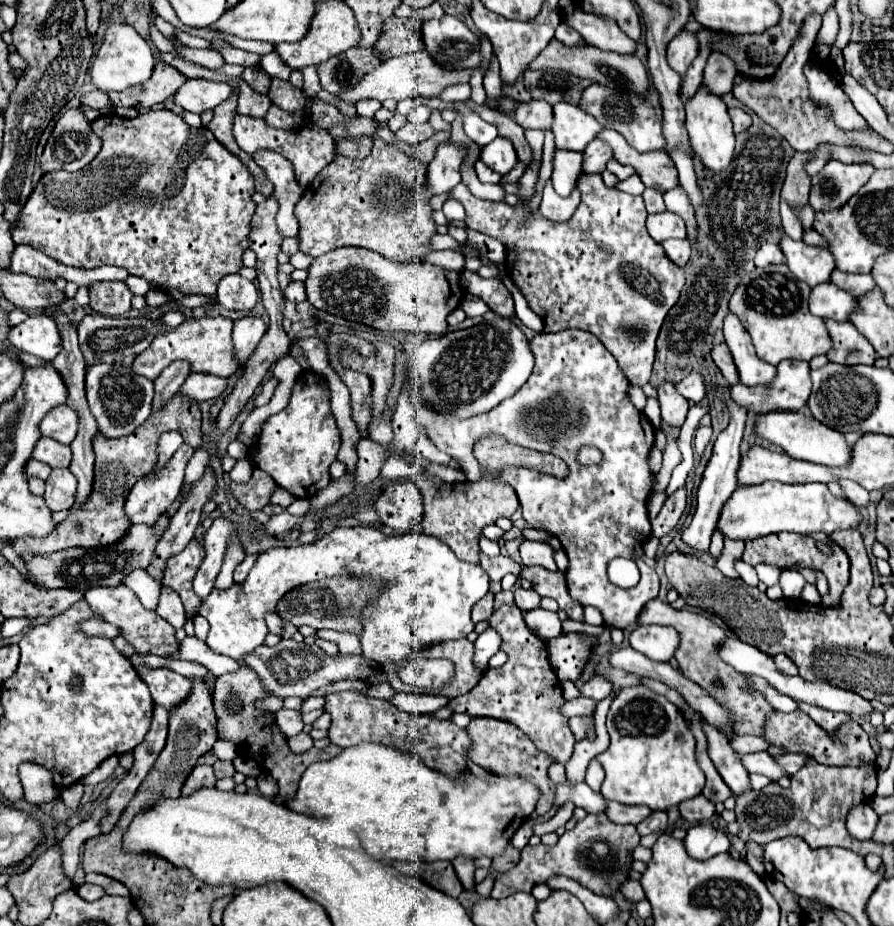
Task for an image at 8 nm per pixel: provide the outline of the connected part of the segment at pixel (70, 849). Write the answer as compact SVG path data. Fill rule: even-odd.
M105 802L99 804L99 806L93 810L93 814L91 814L89 820L85 820L85 822L81 822L79 826L71 828L71 832L59 842L62 853L63 871L68 878L72 879L77 871L80 862L79 846L81 846L89 836L99 834L99 820L101 820L103 816L105 816Z

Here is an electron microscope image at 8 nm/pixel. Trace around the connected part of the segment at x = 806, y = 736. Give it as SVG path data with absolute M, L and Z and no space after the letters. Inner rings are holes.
M797 710L791 714L783 714L783 712L773 712L767 716L765 724L763 724L763 738L777 748L783 748L789 754L807 754L811 758L815 758L821 764L829 764L829 766L859 766L863 762L875 760L875 752L869 746L869 736L867 732L855 722L849 720L845 722L833 736L827 734L817 722L813 722L805 712Z

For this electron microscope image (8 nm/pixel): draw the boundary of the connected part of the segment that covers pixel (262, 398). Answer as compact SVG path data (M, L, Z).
M277 378L267 380L267 382L261 386L259 394L255 396L255 406L263 406L263 404L267 404L267 402L271 400L271 396L273 396L273 392L275 392L277 386L279 386L279 380L277 380Z

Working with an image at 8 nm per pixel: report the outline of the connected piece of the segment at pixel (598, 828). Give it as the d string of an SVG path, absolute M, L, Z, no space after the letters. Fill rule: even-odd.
M601 812L587 814L583 820L575 824L573 830L567 830L563 836L559 836L559 842L555 846L547 846L547 844L525 846L519 864L515 864L511 870L497 876L491 896L507 898L515 892L531 892L535 884L547 884L547 880L553 876L567 876L595 894L615 896L615 892L621 890L621 884L629 880L629 872L633 864L631 856L635 846L639 846L639 834L635 826L613 824Z

